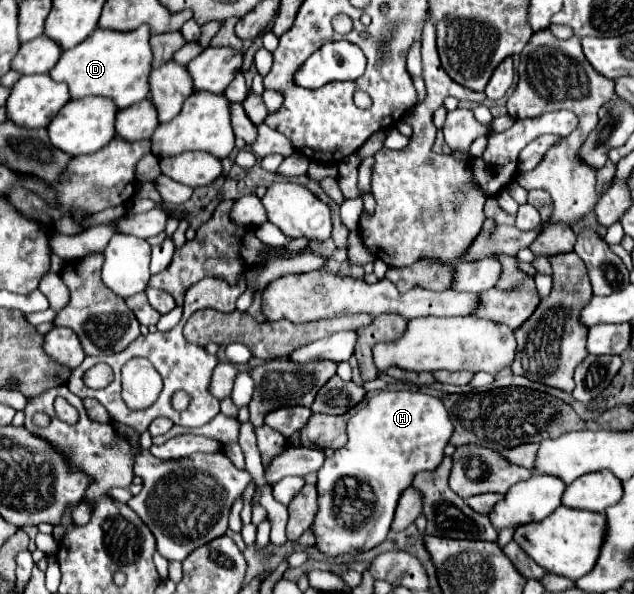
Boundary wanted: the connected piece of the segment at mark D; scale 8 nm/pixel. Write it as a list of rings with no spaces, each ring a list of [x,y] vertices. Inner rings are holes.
[[[141,25],[135,31],[121,33],[111,29],[95,29],[79,47],[61,53],[49,77],[69,85],[71,99],[81,99],[89,95],[101,95],[111,99],[119,109],[139,103],[149,93],[149,73],[151,73],[151,49],[149,49],[149,27]]]

